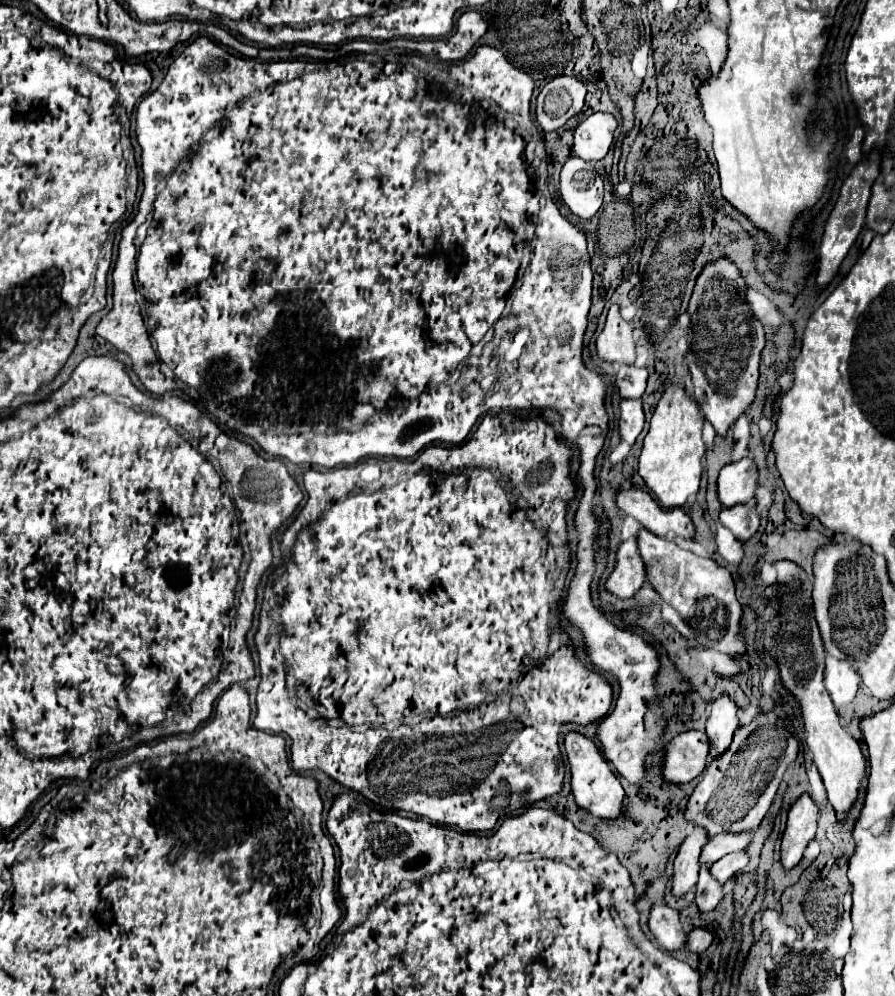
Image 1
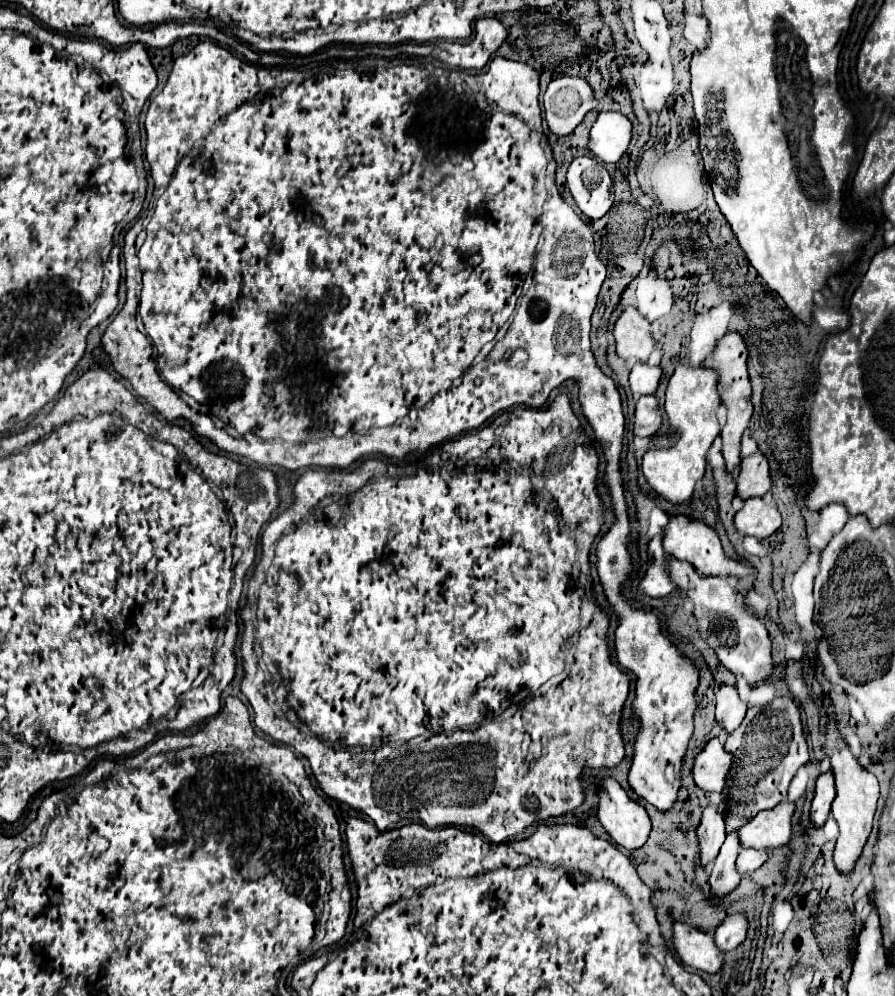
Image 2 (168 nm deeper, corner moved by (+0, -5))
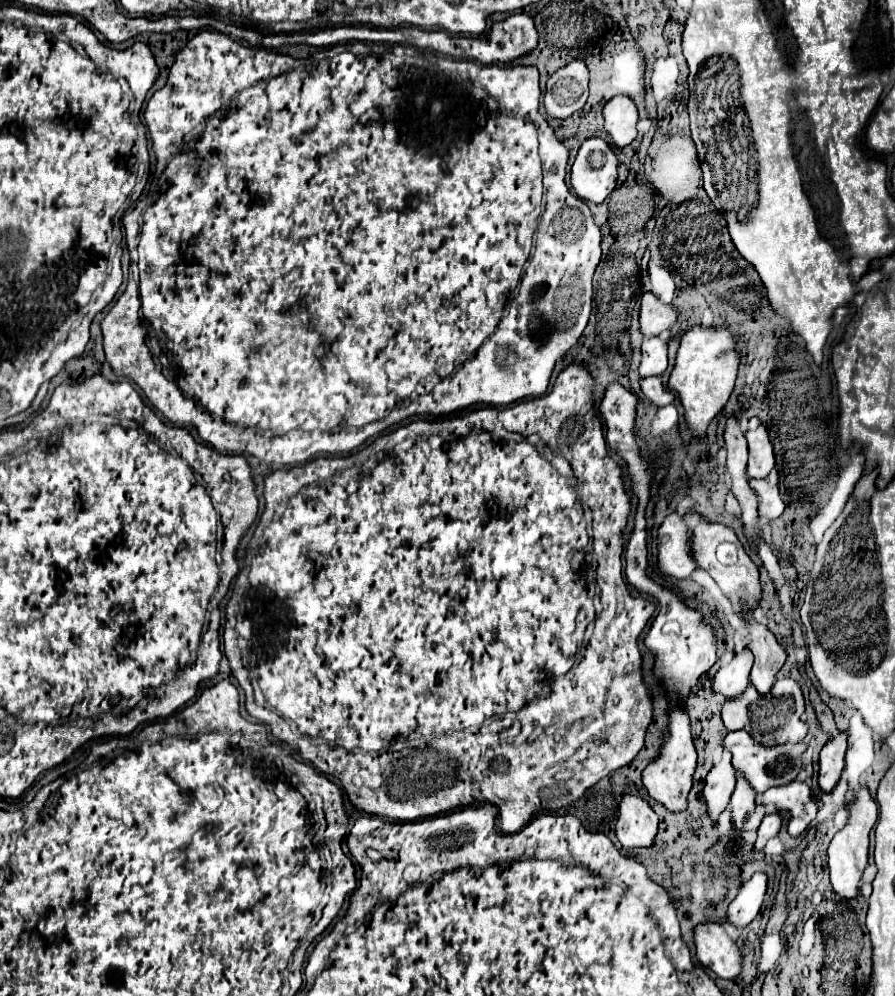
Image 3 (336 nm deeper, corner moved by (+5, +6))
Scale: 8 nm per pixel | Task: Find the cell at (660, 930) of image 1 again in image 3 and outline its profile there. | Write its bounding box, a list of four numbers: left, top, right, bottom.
[694,924,742,980]

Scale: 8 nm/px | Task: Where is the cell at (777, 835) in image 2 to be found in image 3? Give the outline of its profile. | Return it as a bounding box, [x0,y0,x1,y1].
[758,780,818,836]

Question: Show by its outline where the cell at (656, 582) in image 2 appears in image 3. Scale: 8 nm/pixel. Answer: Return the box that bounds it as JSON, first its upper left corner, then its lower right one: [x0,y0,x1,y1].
[658,512,696,578]

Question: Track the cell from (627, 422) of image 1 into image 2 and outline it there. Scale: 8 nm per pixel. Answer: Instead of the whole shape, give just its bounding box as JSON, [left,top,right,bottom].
[633,395,661,437]

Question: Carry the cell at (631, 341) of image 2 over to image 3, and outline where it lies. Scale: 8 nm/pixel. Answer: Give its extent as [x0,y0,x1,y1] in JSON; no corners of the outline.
[640,292,678,336]

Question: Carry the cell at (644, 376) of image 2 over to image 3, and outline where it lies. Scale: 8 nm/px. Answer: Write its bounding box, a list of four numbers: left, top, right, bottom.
[640,336,668,376]

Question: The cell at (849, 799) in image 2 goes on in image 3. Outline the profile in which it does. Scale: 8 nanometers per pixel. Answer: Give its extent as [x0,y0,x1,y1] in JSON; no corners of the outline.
[828,788,878,900]

